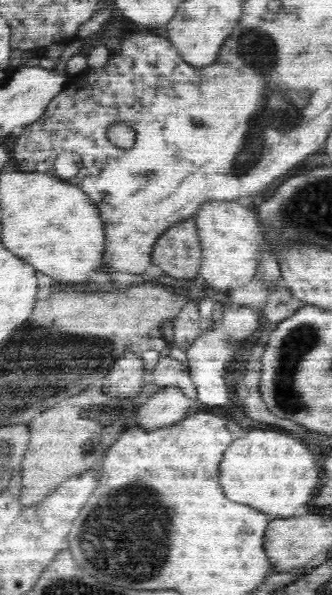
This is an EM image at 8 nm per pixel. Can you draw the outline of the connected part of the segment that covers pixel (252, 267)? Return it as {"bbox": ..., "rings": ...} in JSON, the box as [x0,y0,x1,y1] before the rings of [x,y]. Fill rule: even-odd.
{"bbox":[194,200,262,293],"rings":[[[232,200],[232,202],[206,202],[204,206],[200,206],[194,219],[204,260],[198,275],[202,276],[212,289],[228,293],[238,287],[246,286],[248,282],[258,276],[262,256],[262,242],[260,242],[262,234],[260,234],[258,218],[256,218],[256,214],[250,208],[242,206],[236,200]]]}

